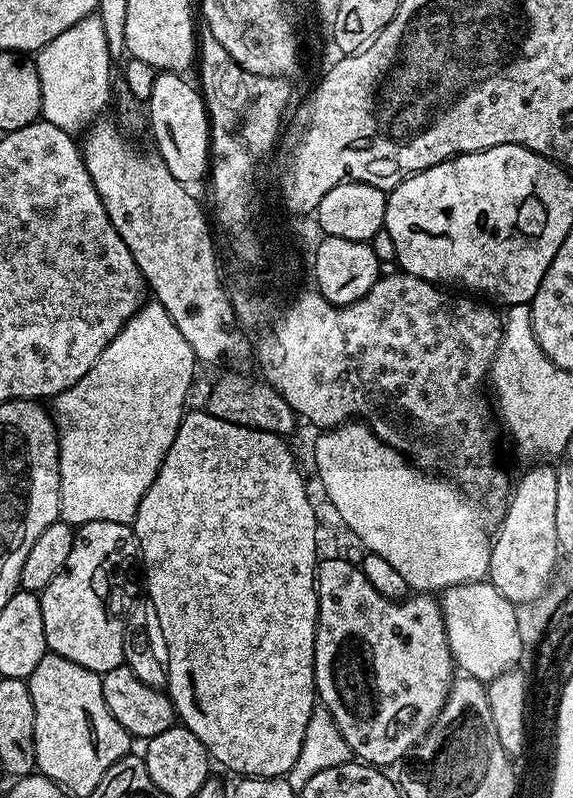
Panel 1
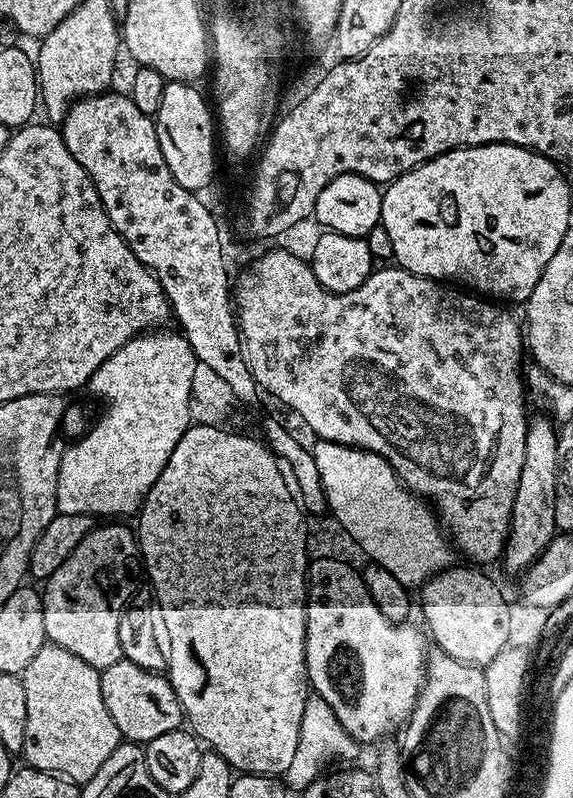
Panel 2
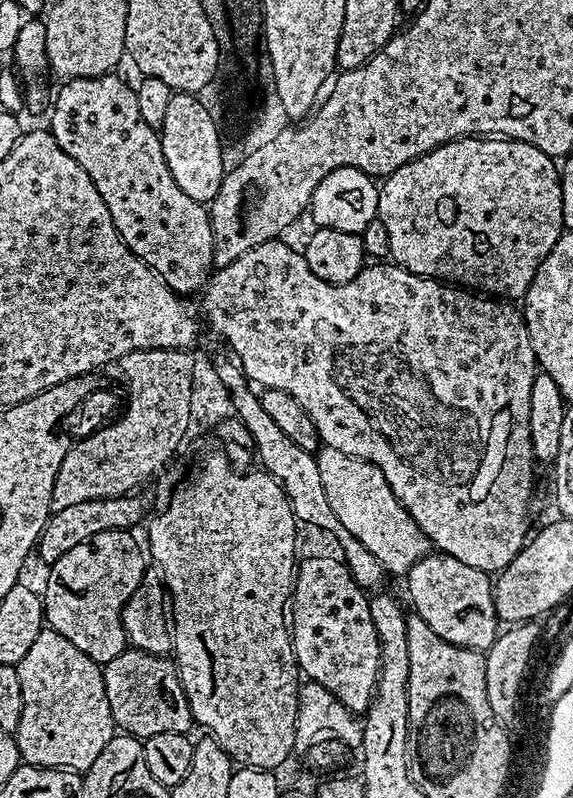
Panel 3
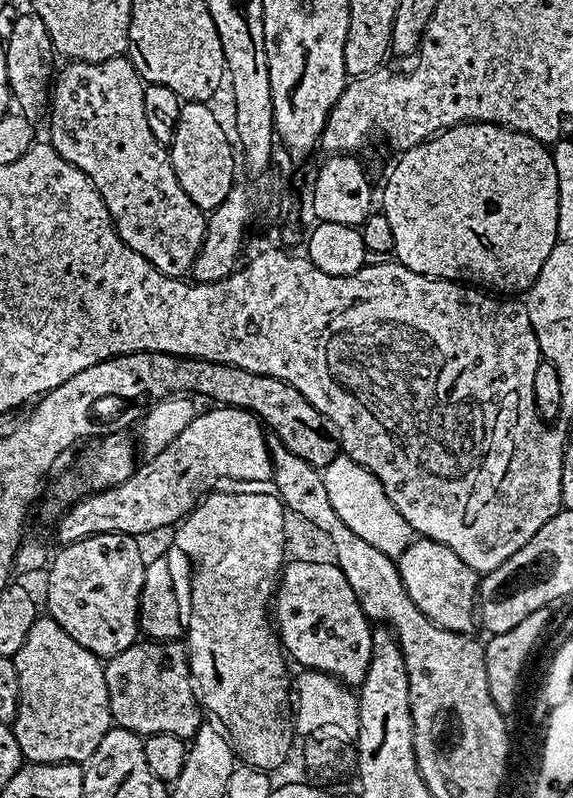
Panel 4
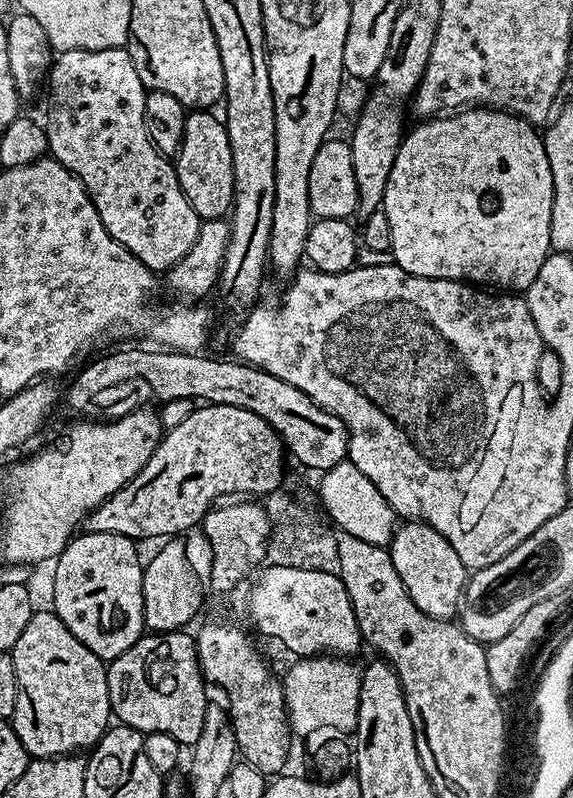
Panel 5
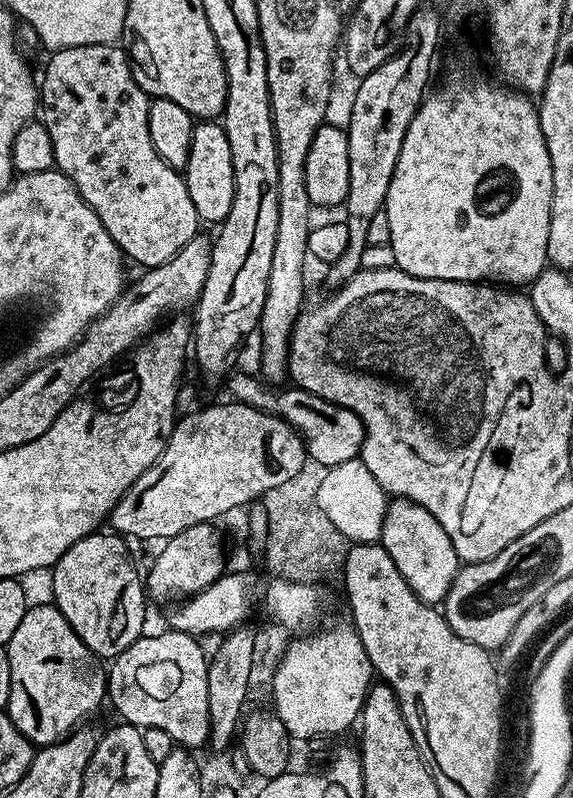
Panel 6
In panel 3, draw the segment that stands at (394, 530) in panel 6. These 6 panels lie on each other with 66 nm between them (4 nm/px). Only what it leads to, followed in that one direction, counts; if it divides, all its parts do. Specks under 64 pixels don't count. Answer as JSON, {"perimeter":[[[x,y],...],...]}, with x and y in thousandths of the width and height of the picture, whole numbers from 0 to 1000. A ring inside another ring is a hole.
{"perimeter":[[[749,694],[733,701],[709,718],[712,747],[724,771],[733,772],[778,805],[801,812],[850,815],[869,796],[869,773],[859,738],[862,727],[853,718],[799,704],[799,699],[773,694]]]}

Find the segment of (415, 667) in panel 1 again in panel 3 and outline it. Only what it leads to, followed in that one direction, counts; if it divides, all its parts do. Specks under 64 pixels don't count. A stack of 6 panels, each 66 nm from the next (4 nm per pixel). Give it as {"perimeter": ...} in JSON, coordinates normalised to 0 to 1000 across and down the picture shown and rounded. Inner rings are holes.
{"perimeter":[[[545,702],[531,707],[522,737],[506,753],[506,791],[518,837],[543,856],[576,865],[618,895],[640,893],[656,868],[656,851],[663,848],[663,801],[646,774],[642,748],[644,743],[611,727],[600,712],[579,702]]]}

